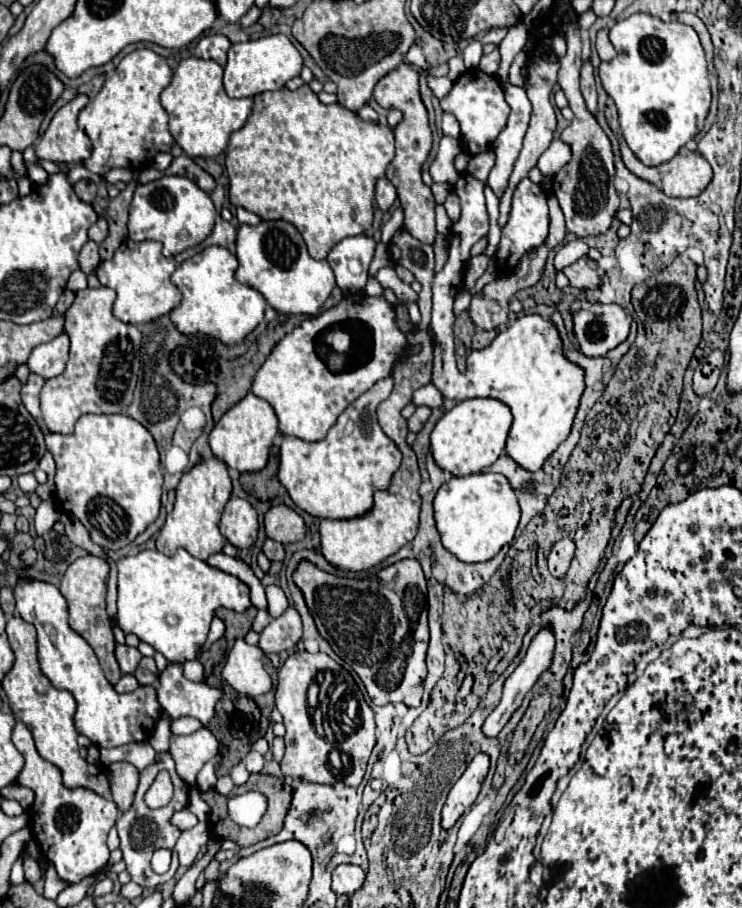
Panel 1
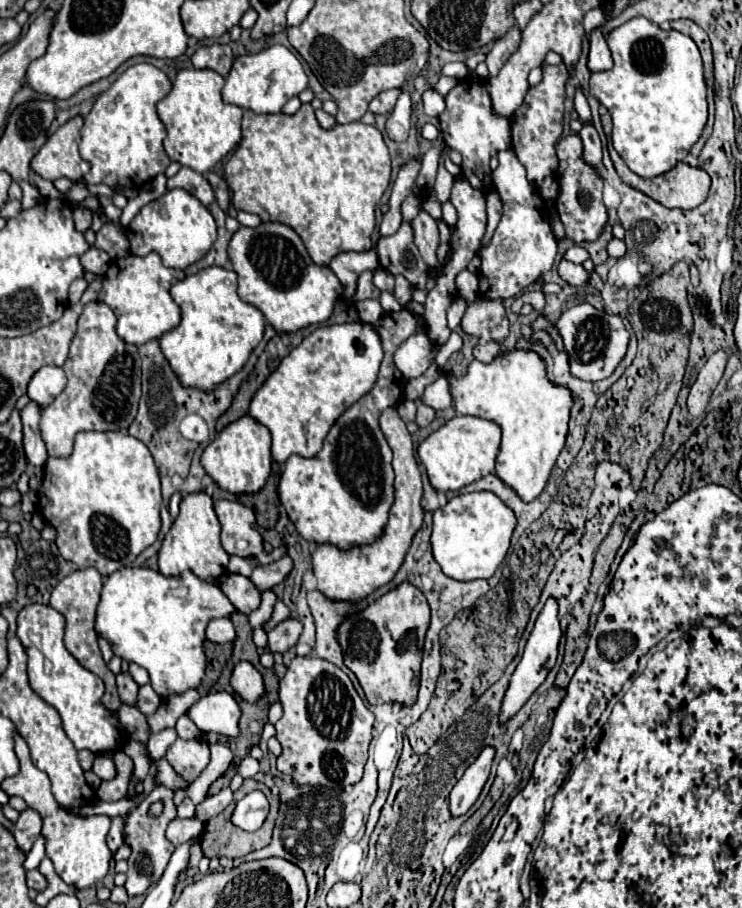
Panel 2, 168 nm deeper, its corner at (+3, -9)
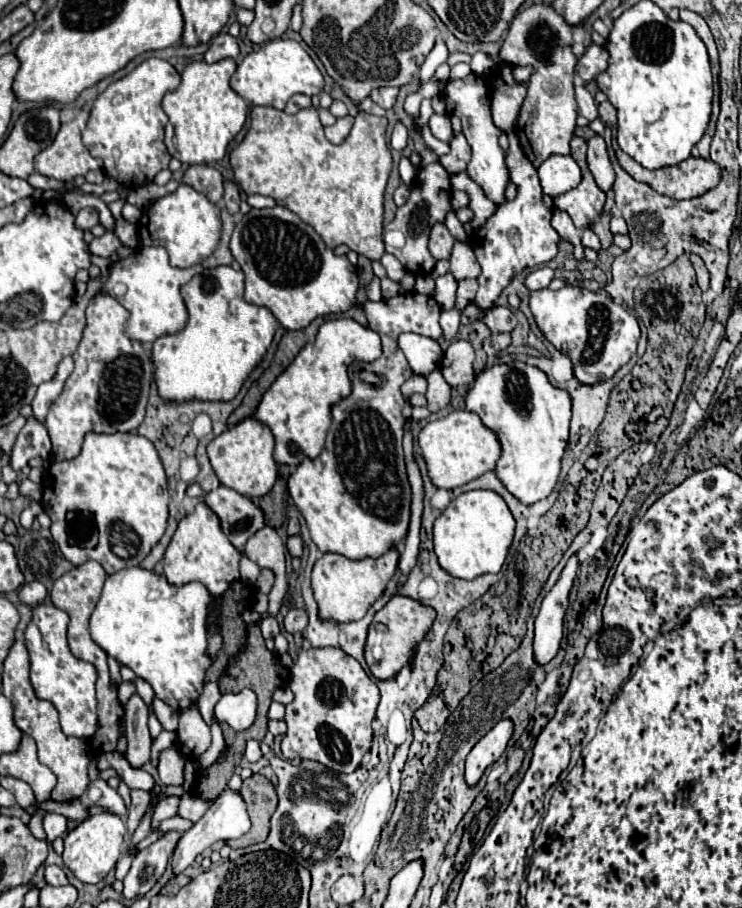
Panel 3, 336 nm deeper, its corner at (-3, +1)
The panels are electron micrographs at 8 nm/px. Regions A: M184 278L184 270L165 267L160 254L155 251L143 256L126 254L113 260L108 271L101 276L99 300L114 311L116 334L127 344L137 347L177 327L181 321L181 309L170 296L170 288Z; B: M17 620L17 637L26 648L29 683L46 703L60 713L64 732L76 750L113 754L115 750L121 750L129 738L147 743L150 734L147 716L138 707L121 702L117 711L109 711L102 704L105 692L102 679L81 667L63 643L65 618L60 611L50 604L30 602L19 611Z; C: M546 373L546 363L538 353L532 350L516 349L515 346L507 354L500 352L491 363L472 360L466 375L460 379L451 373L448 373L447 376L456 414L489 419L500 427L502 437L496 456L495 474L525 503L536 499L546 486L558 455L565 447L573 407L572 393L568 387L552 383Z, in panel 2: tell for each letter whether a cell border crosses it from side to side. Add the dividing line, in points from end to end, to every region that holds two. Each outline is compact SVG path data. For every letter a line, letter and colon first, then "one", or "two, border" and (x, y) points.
A: one
B: two, border (117, 711), (119, 721), (129, 737)
C: one

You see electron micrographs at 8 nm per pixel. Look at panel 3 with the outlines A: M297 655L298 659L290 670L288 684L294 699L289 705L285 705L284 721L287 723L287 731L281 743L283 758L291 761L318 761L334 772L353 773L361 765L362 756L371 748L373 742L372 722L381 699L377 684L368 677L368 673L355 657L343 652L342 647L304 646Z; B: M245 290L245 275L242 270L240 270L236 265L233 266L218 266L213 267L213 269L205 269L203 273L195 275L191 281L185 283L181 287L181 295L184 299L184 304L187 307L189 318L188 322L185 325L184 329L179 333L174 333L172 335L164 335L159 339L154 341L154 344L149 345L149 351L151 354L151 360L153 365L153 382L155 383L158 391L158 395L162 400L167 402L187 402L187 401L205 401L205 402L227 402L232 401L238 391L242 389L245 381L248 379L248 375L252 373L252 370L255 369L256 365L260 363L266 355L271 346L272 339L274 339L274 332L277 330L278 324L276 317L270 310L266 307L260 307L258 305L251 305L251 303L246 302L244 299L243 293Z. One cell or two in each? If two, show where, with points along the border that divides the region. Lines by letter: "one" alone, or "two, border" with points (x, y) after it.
A: one
B: one

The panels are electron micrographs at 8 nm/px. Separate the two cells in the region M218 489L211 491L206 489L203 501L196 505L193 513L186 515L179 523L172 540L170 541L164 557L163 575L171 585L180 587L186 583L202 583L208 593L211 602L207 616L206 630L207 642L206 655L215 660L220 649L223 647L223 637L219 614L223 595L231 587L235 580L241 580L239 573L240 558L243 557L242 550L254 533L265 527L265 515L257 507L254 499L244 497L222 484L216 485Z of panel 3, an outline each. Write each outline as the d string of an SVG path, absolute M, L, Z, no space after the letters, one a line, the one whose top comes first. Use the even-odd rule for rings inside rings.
M222 484L216 487L218 489L214 491L206 489L203 502L220 520L220 528L230 544L242 551L249 537L265 527L265 515L254 499L244 497Z
M199 502L193 513L186 515L179 523L172 540L170 541L164 557L163 575L171 585L180 587L186 583L202 583L208 593L210 593L211 602L207 616L206 630L207 642L206 655L215 660L220 649L223 647L223 637L221 634L221 625L219 623L219 614L223 595L231 587L235 580L241 580L239 573L240 558L243 557L241 551L235 549L230 544L230 540L224 535L220 528L220 520L212 510L206 507L205 502Z

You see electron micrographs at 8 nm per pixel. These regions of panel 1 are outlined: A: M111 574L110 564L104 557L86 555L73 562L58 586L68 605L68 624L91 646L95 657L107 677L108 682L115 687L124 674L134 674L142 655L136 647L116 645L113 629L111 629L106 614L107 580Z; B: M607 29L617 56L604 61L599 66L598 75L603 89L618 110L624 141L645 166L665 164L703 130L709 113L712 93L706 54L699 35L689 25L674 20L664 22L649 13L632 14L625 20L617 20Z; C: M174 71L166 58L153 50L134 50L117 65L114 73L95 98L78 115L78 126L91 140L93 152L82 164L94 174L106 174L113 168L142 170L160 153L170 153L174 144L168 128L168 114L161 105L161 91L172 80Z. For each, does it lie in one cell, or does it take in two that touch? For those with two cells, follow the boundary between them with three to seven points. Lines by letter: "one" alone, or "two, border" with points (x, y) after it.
A: two, border (116, 645), (114, 647), (114, 656), (121, 675)
B: one
C: one

